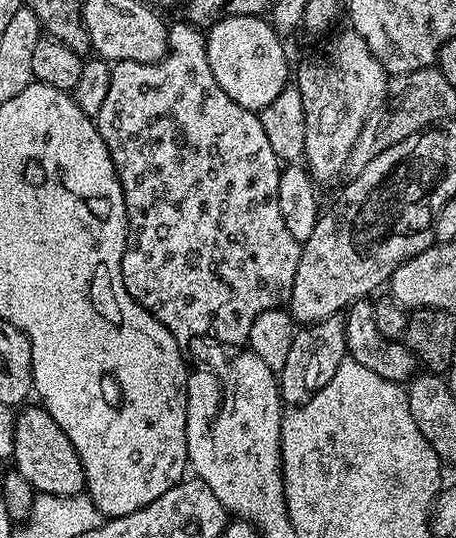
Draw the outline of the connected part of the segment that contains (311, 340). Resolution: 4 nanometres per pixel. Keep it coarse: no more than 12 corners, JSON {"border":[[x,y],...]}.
{"border":[[345,320],[302,325],[279,371],[282,403],[302,406],[346,356]]}

